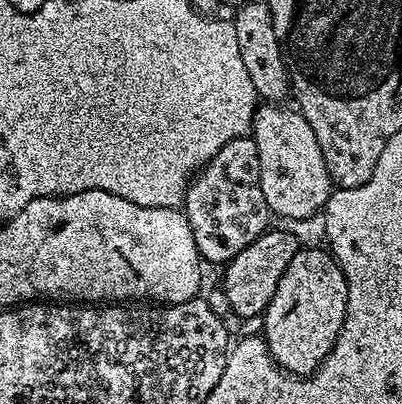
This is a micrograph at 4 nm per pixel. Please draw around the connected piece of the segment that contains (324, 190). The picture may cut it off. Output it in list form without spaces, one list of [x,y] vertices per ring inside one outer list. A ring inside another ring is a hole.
[[[261,104],[255,115],[255,137],[259,152],[259,176],[263,188],[263,200],[267,200],[270,211],[277,218],[306,218],[324,211],[325,202],[334,189],[329,179],[327,164],[323,160],[323,152],[319,148],[319,140],[315,140],[315,132],[311,132],[311,124],[296,109],[284,110],[281,104]]]

